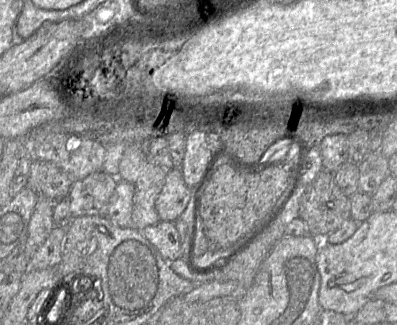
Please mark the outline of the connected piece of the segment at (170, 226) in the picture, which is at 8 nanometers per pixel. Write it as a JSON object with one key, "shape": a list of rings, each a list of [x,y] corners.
{"shape":[[[160,221],[155,225],[147,226],[142,233],[166,261],[173,262],[182,257],[180,235],[174,222]]]}

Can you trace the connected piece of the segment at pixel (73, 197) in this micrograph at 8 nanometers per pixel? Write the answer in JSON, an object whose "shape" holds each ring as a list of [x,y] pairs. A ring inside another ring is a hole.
{"shape":[[[103,171],[75,181],[67,195],[71,219],[81,216],[106,216],[109,200],[120,180]]]}

